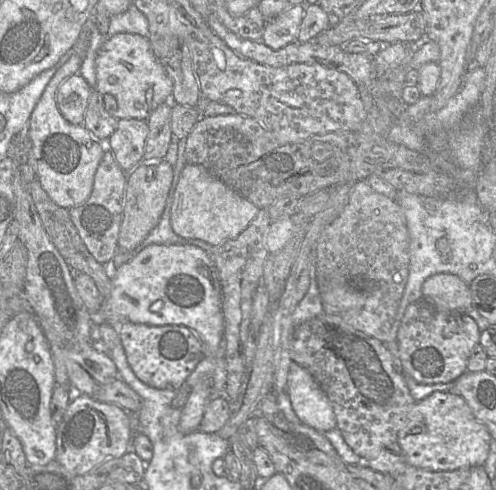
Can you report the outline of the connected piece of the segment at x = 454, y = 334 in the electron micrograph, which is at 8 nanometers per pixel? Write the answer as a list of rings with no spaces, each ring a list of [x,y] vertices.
[[[423,298],[409,304],[397,334],[403,372],[420,384],[449,383],[466,372],[472,349],[479,344],[480,331],[465,313],[444,313]]]

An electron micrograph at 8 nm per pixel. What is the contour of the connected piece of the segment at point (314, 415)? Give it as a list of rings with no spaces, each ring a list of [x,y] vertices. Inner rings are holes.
[[[294,361],[287,376],[287,393],[304,425],[320,433],[336,428],[336,417],[326,394],[314,377]]]

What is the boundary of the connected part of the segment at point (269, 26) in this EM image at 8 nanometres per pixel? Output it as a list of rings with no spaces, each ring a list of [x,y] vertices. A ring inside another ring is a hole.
[[[296,5],[277,17],[266,21],[262,42],[279,50],[297,39],[304,15],[304,6]]]

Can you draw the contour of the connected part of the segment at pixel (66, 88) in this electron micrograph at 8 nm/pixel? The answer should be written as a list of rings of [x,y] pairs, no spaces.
[[[78,73],[66,78],[58,87],[56,102],[62,116],[71,124],[81,125],[92,88]]]

